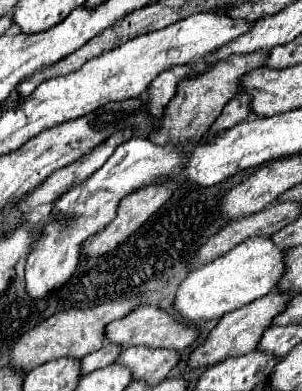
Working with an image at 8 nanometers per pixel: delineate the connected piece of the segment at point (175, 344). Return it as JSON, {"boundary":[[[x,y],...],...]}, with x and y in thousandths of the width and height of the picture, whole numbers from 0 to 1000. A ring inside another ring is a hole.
{"boundary":[[[457,783],[450,793],[437,793],[430,803],[417,803],[397,818],[377,818],[351,834],[344,844],[344,864],[364,880],[404,885],[404,890],[430,890],[430,885],[497,885],[497,890],[556,890],[556,895],[609,895],[616,885],[629,885],[649,870],[656,849],[649,839],[589,829],[570,808],[556,808],[550,798],[536,798],[517,783]]]}

